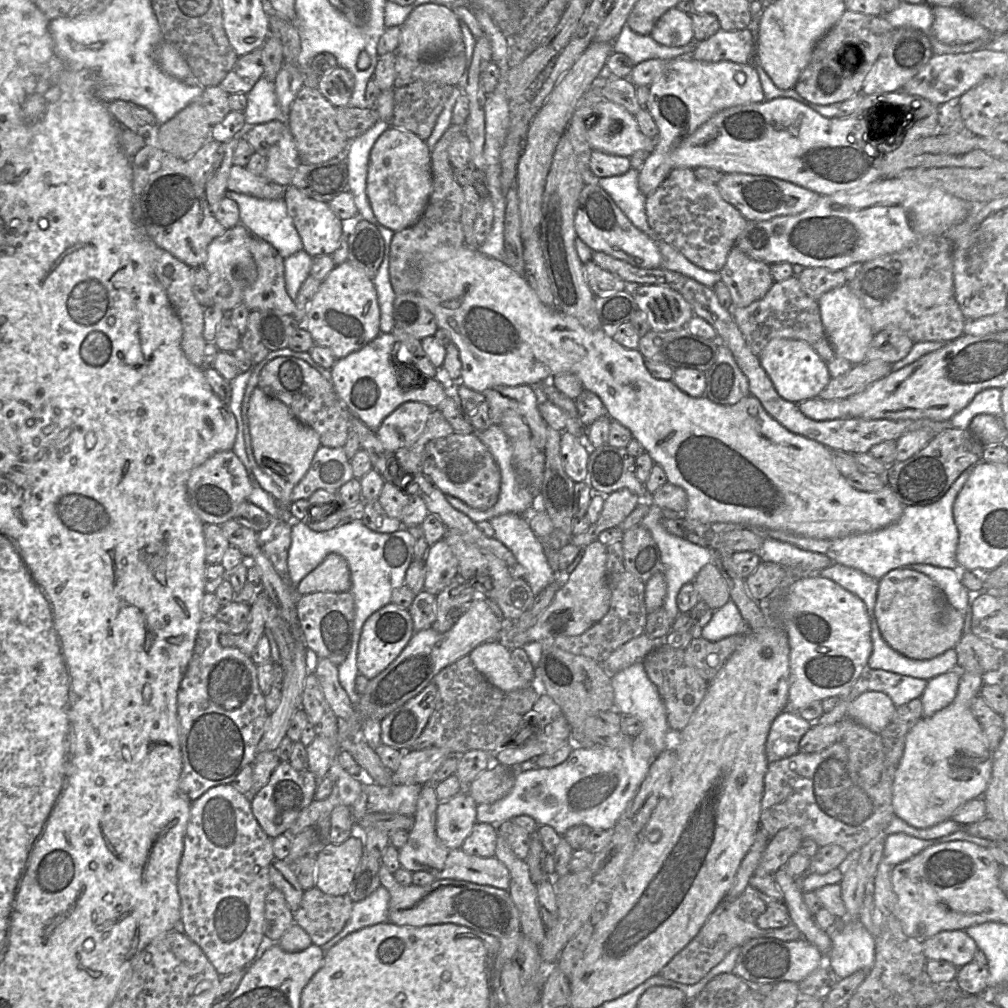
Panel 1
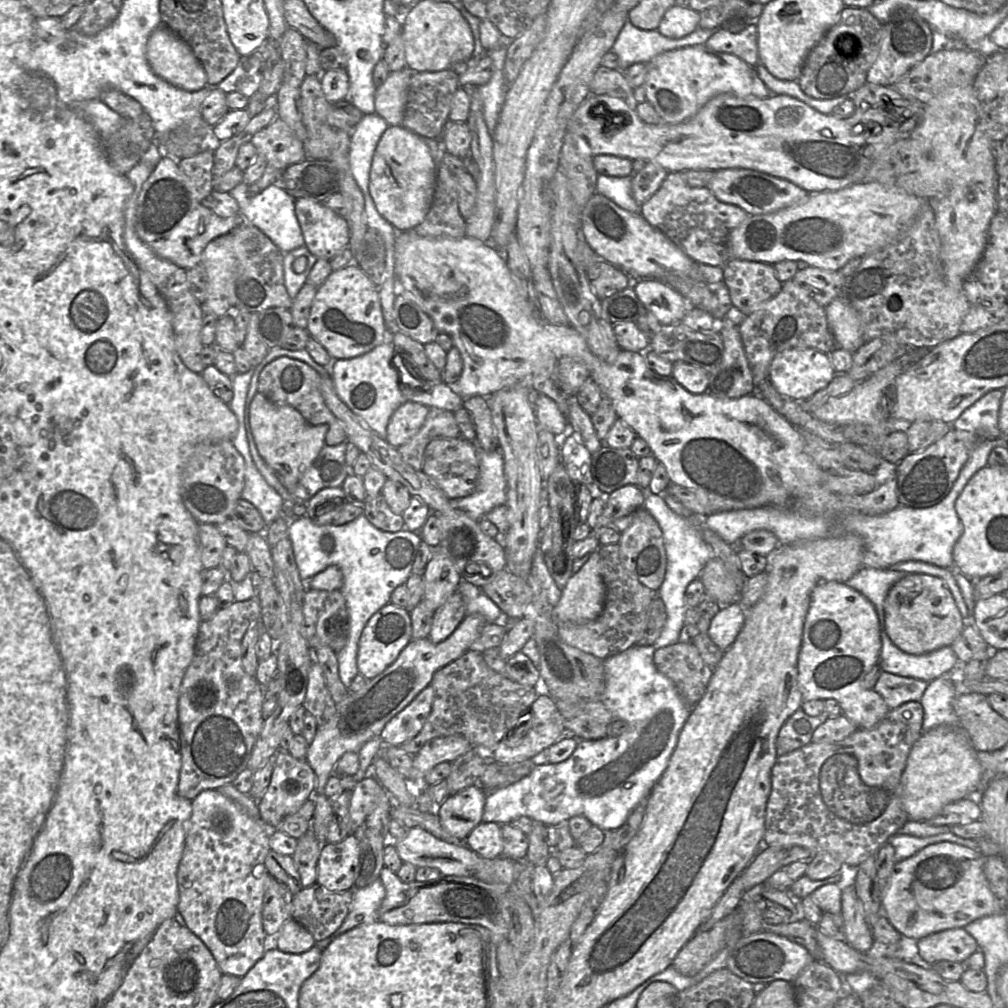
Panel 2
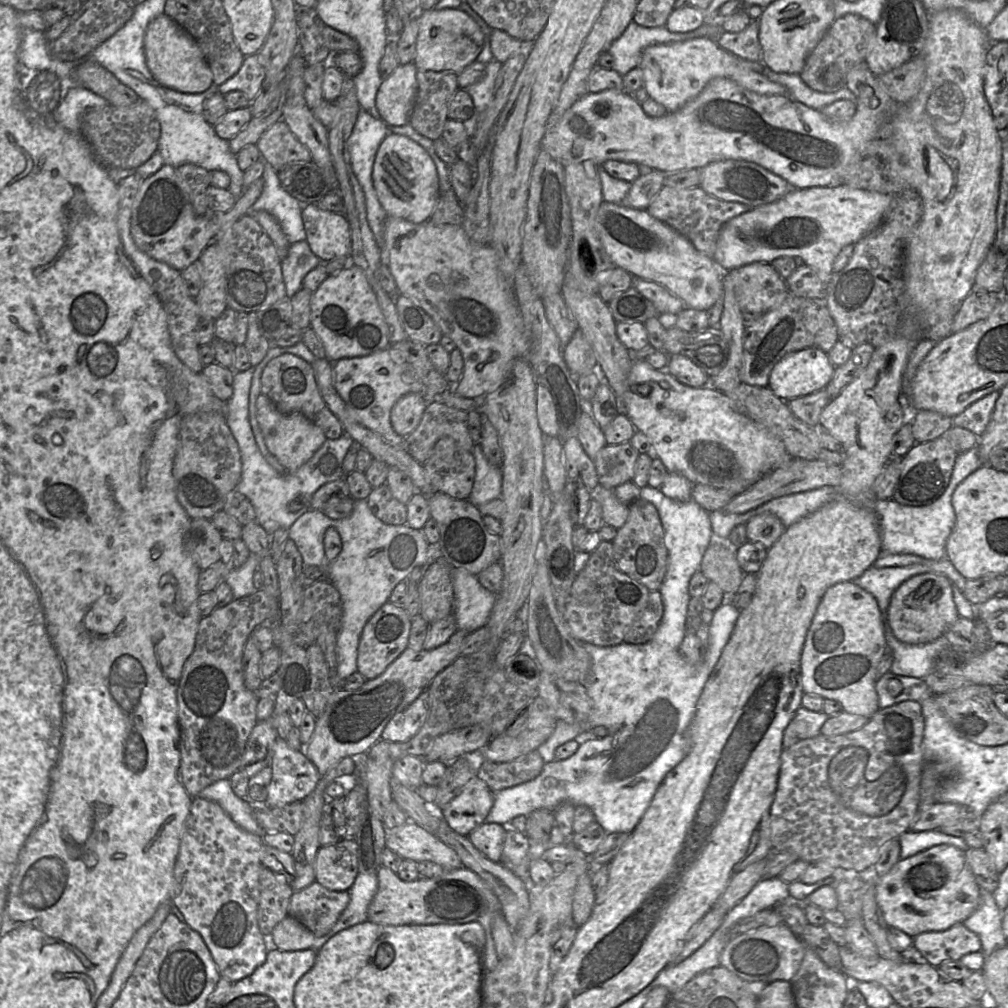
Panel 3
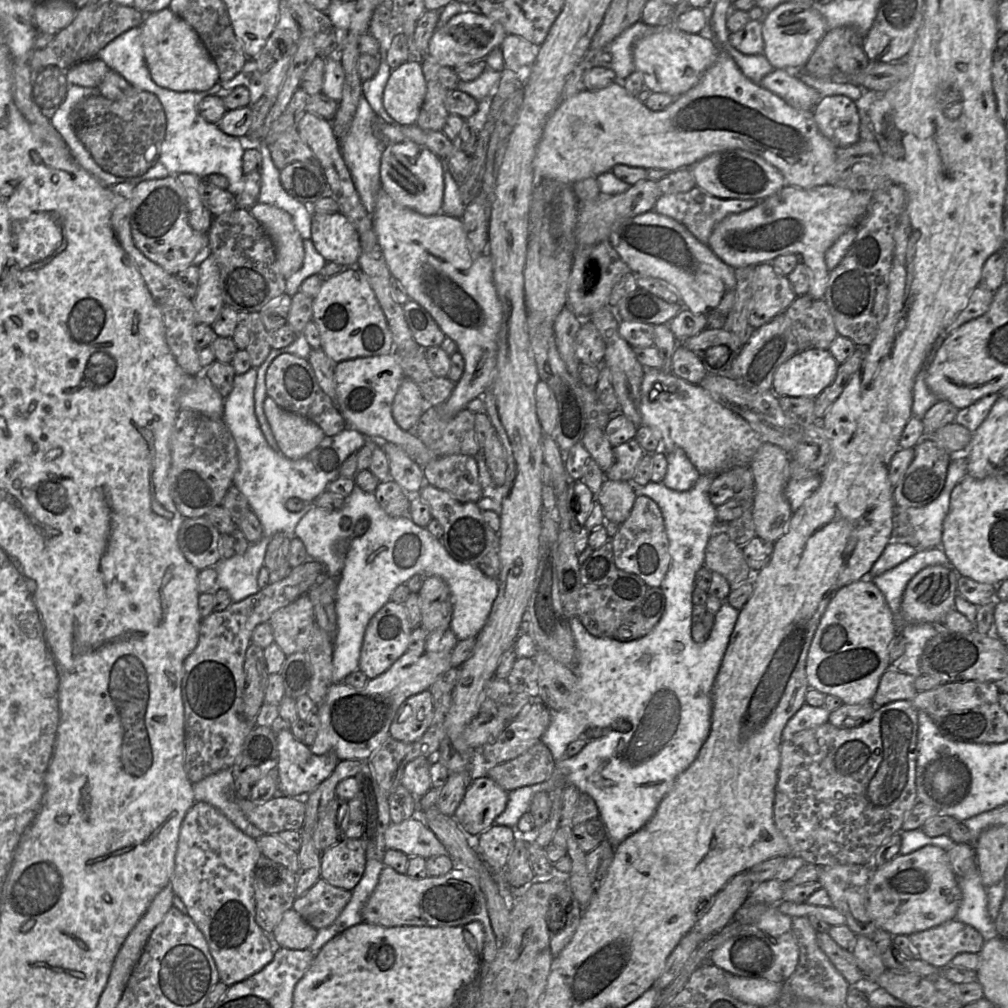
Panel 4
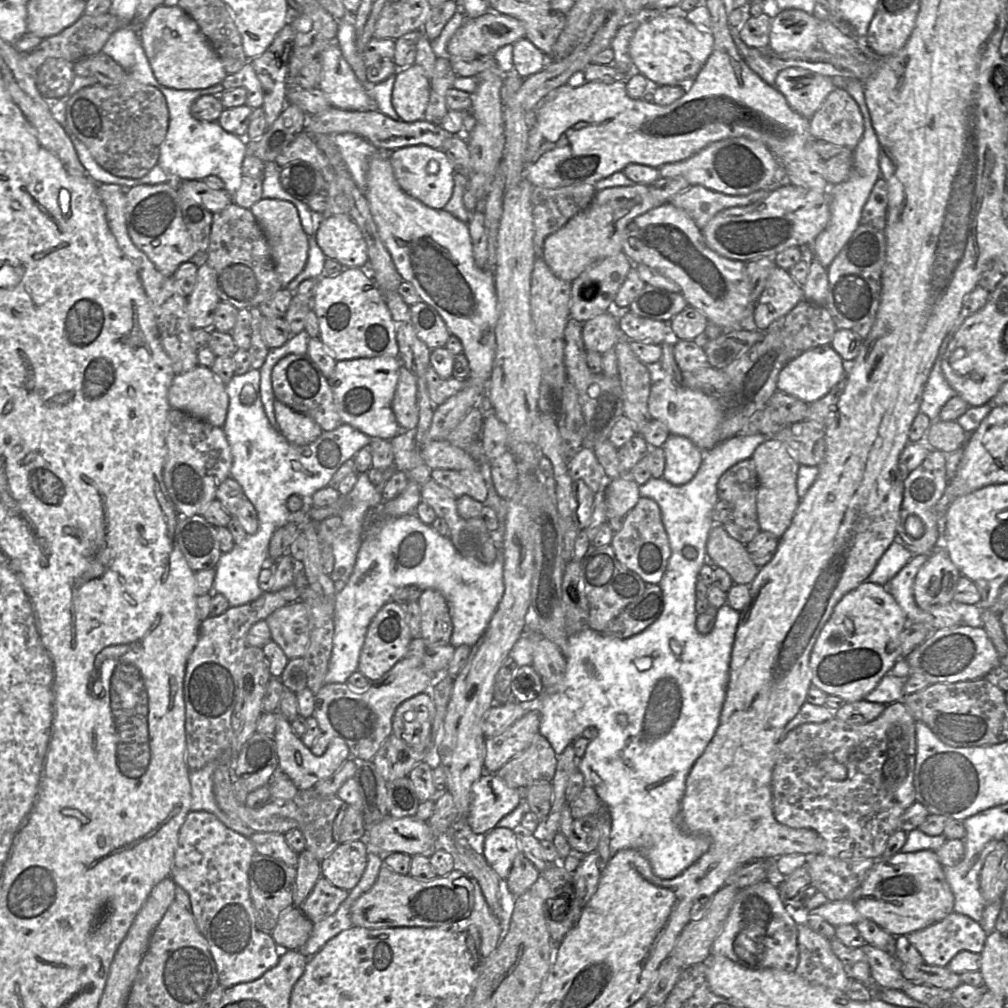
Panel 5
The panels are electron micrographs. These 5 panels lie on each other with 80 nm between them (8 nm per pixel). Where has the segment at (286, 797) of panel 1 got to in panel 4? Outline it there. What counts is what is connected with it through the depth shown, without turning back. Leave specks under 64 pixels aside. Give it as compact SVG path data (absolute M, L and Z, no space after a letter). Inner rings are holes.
M283 729L276 734L278 763L278 794L294 798L305 798L320 783L327 779L336 768L339 759L334 751L324 755L315 755L302 741L297 740L290 729Z

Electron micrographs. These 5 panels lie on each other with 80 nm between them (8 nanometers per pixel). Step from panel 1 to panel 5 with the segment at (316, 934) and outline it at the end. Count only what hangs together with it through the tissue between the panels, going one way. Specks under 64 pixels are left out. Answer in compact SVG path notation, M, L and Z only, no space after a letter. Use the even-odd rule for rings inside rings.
M321 876L311 893L298 908L313 923L317 923L334 914L348 895L349 891L332 885Z

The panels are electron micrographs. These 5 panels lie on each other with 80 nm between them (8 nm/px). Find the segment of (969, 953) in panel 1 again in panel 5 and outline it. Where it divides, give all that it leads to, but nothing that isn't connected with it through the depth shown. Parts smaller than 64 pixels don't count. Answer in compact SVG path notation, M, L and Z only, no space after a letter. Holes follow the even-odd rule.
M953 911L944 919L924 929L911 932L906 937L921 954L925 964L945 967L961 951L980 954L983 950L987 934L982 929L980 923L968 916Z

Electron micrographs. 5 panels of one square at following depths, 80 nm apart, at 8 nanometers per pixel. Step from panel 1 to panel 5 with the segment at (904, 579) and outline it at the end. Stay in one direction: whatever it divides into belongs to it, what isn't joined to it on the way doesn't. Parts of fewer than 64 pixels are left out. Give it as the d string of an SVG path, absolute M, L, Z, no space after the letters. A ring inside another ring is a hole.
M943 548L934 550L919 569L913 584L917 606L928 609L953 602L961 573Z

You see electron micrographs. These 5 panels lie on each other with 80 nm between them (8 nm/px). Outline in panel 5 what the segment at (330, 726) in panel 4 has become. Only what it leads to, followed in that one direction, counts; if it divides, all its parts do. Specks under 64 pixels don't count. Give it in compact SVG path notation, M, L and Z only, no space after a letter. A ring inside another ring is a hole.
M399 660L380 679L372 681L365 689L353 689L348 683L327 683L315 696L313 716L318 722L319 734L310 750L315 756L321 756L329 743L335 739L342 739L349 747L350 757L355 760L372 760L384 741L392 734L392 719L397 707L405 700L429 691L439 676L427 673L423 666L412 667L410 660Z

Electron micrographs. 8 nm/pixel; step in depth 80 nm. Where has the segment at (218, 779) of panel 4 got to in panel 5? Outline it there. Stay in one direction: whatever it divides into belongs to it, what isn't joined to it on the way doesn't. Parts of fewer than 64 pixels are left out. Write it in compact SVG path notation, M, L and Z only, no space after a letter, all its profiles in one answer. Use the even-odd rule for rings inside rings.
M210 762L199 770L189 771L191 785L190 811L210 812L228 828L250 838L254 834L254 830L239 819L232 818L223 812L216 802L213 792L213 773L218 765L218 762Z

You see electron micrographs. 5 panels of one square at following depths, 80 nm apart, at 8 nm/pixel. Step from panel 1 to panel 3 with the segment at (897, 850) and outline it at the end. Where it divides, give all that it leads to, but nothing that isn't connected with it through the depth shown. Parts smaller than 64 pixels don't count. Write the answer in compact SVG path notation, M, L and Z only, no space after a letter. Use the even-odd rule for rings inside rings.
M909 830L901 834L898 840L901 844L900 859L909 858L940 844L952 845L964 852L970 848L961 837L947 835L937 830L920 832Z

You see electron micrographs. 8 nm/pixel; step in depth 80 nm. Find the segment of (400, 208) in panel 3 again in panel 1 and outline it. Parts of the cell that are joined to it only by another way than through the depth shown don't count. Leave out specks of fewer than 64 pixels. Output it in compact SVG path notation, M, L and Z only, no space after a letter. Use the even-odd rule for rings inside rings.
M391 126L374 144L369 161L367 196L377 220L397 232L414 225L432 193L431 149L415 133Z

